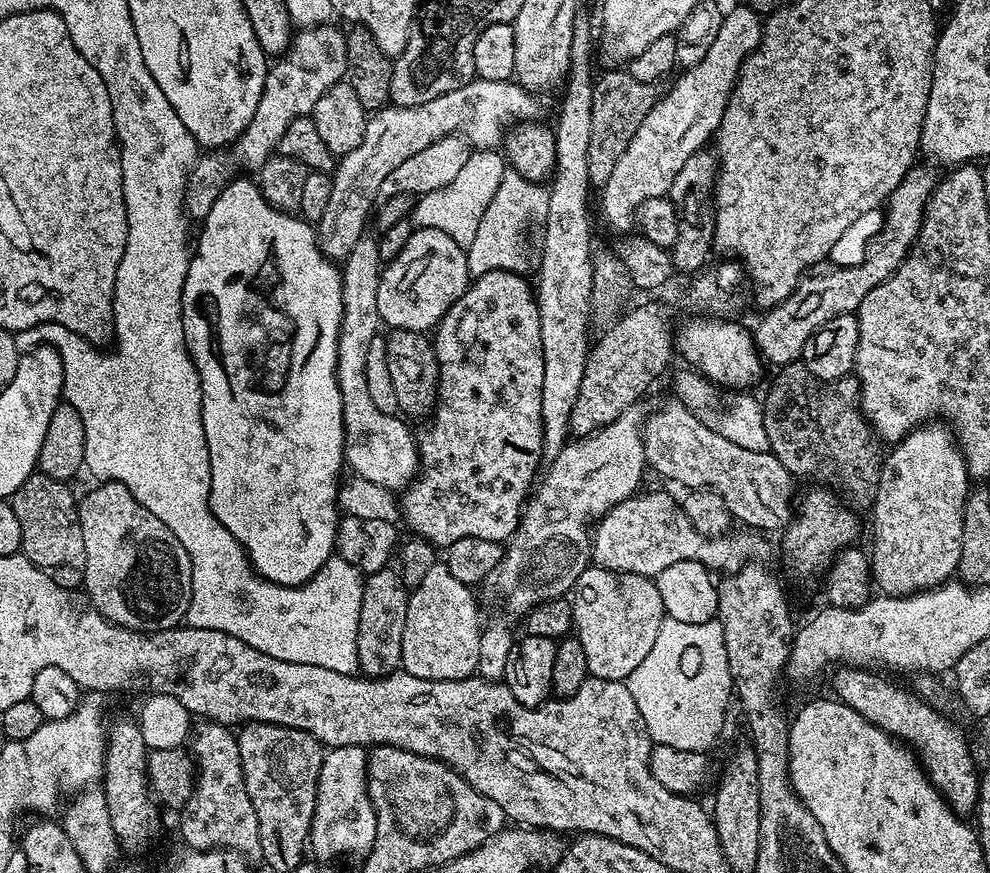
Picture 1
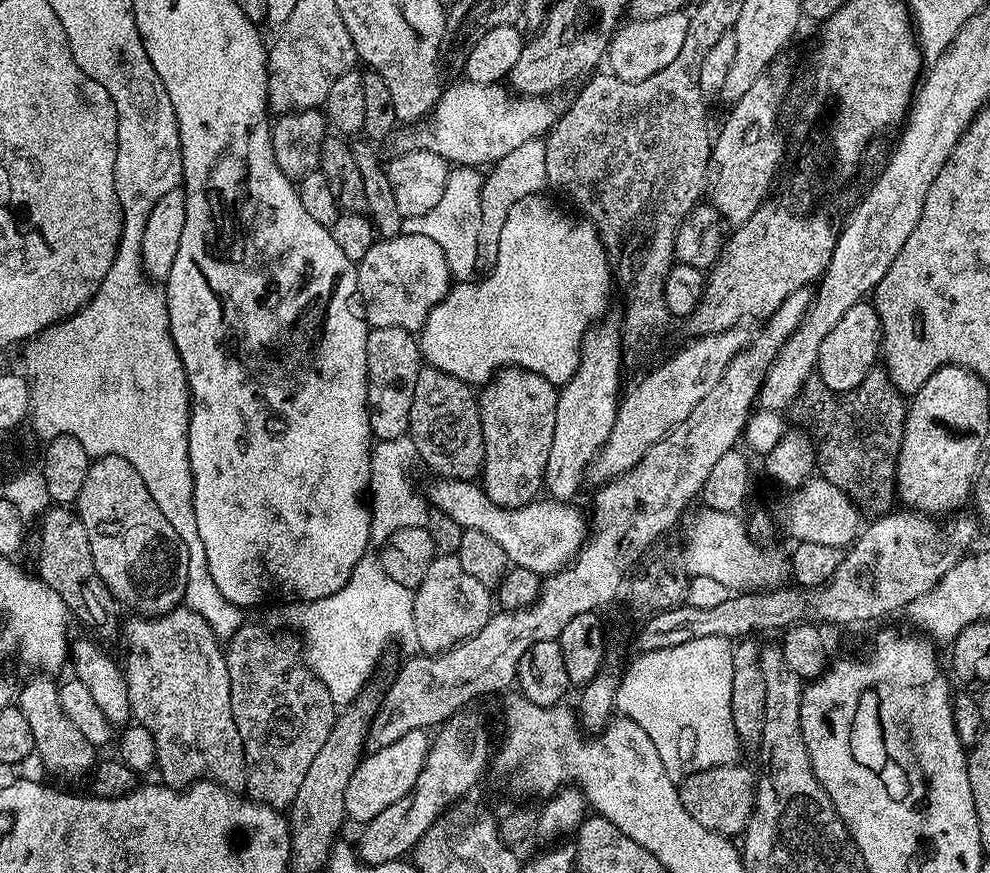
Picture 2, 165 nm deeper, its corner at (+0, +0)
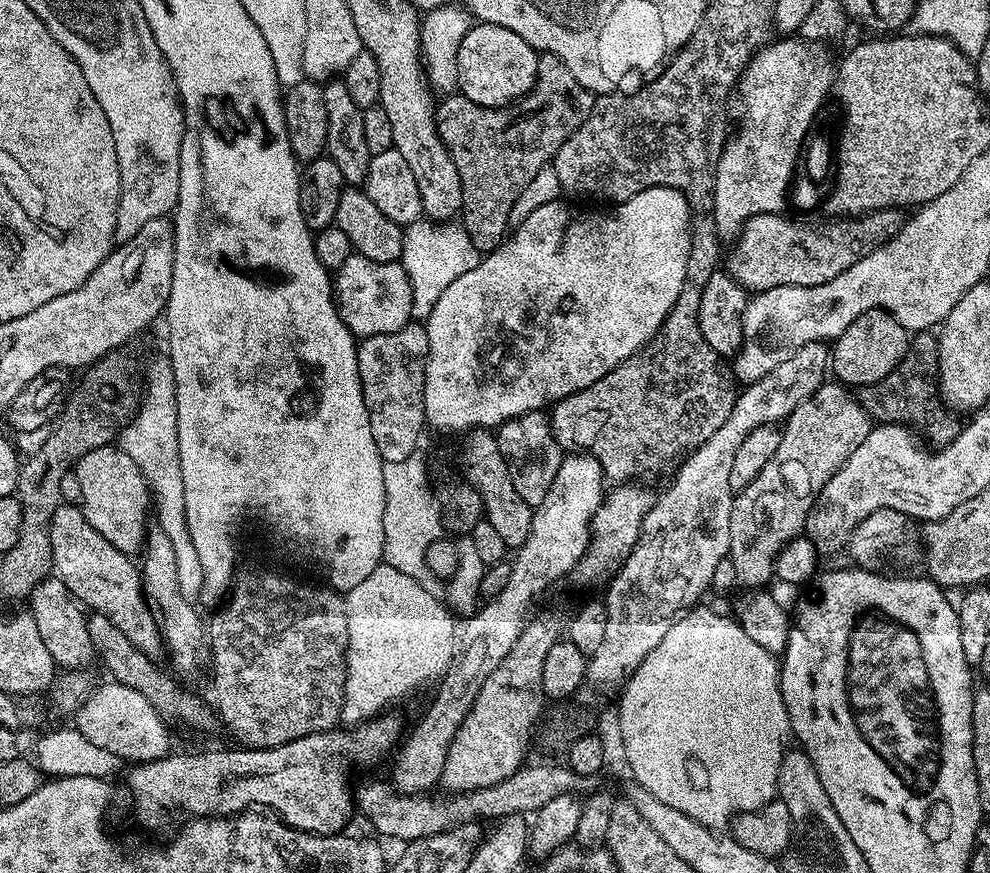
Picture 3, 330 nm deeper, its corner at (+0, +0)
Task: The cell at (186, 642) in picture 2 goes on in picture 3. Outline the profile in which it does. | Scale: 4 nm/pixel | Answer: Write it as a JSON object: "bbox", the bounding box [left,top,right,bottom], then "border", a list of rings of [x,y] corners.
{"bbox":[48,502,162,653],"border":[[[61,502],[48,523],[52,572],[70,590],[70,594],[81,605],[97,608],[110,622],[112,628],[122,630],[136,648],[146,653],[161,651],[162,635],[157,617],[142,591],[142,572],[131,555],[119,552],[90,522],[86,522],[83,511],[77,505]]]}

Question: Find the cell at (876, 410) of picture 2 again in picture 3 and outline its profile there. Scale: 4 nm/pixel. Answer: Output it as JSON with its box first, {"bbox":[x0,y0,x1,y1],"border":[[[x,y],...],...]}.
{"bbox":[858,331,942,430],"border":[[[931,331],[917,332],[908,341],[906,354],[902,354],[902,362],[873,384],[865,384],[859,389],[858,399],[873,421],[881,424],[902,424],[905,428],[919,430],[928,428],[936,411],[942,408],[939,397],[940,359],[936,353],[937,337]]]}

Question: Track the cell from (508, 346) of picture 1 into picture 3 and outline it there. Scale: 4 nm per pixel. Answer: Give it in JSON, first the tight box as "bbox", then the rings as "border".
{"bbox":[495,411,562,506],"border":[[[543,411],[527,412],[513,420],[506,420],[495,433],[502,458],[510,470],[510,478],[514,482],[514,490],[522,498],[522,502],[533,506],[546,498],[546,490],[550,490],[550,482],[554,482],[554,474],[558,474],[558,466],[562,459],[562,450],[552,434],[552,421]]]}

